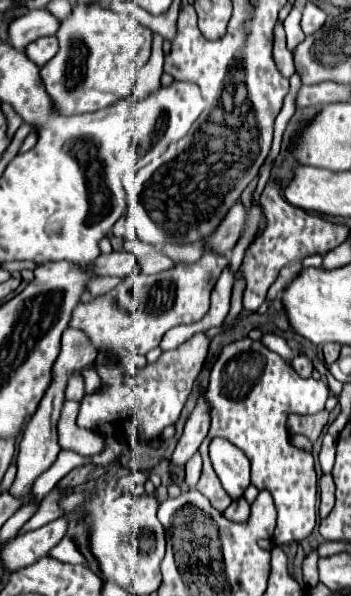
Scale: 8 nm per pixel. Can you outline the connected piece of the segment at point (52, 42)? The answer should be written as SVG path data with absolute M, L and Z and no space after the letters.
M40 37L26 47L26 55L36 65L46 65L58 53L58 37Z

